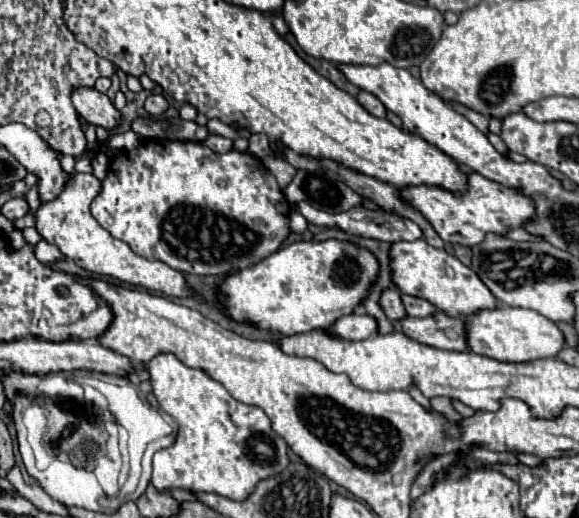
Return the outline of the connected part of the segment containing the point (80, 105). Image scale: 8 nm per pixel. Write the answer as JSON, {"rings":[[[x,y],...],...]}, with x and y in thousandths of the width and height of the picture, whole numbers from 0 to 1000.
{"rings":[[[133,172],[126,176],[123,191],[130,210],[150,237],[178,245],[185,253],[199,253],[206,245],[209,218],[199,210],[199,203],[188,195],[185,183],[164,172]]]}

